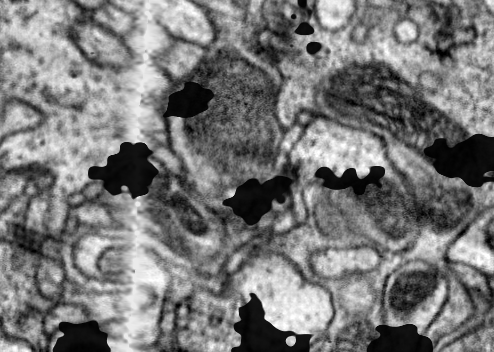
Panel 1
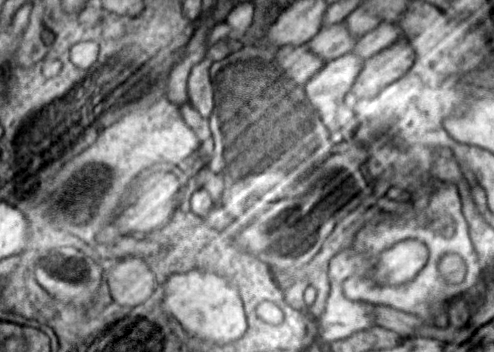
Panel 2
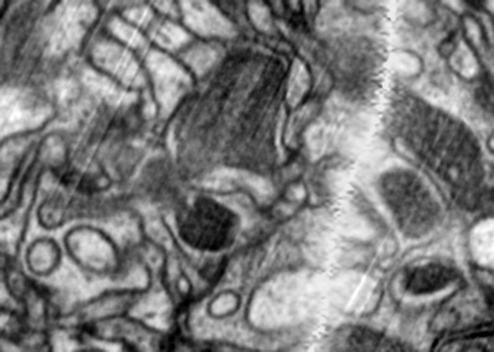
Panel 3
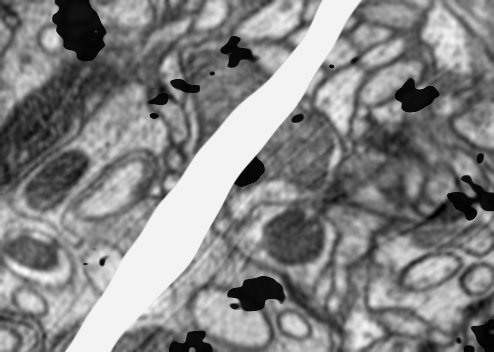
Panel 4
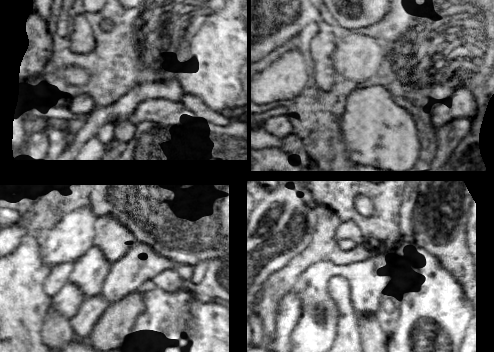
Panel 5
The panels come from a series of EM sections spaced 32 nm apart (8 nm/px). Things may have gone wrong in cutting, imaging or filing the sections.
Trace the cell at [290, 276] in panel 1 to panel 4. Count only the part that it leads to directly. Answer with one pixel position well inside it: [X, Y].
[226, 316]

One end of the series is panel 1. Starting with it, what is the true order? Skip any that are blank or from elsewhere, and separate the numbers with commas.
1, 5, 2, 3, 4

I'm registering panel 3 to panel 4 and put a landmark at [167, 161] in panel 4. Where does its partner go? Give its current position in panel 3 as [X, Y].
[304, 168]

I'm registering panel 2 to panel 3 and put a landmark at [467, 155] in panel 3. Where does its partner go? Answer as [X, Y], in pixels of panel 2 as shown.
[25, 143]

